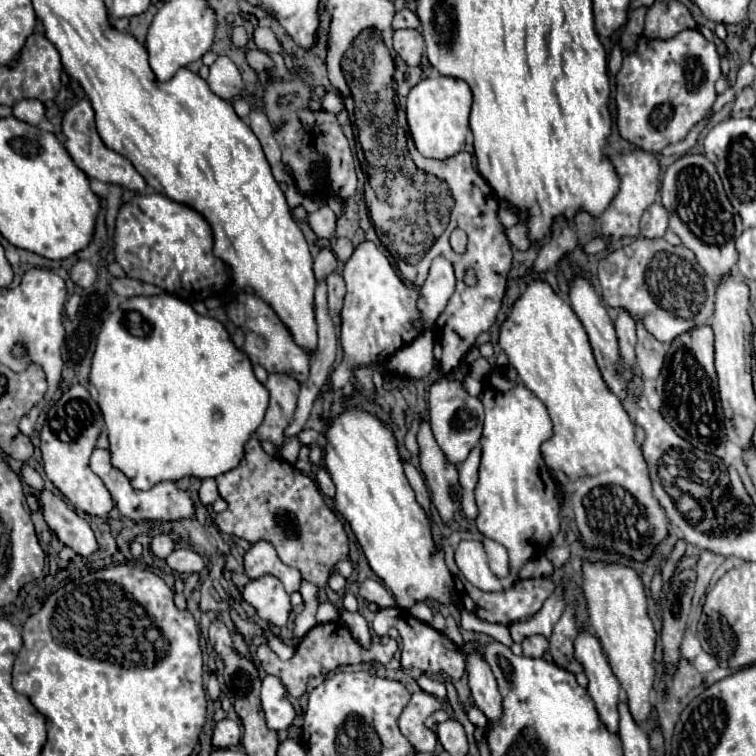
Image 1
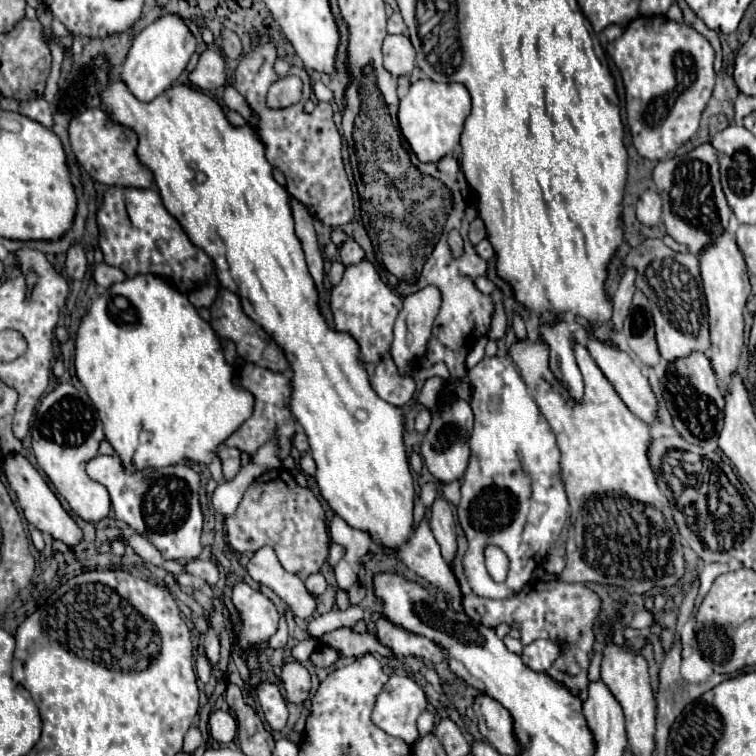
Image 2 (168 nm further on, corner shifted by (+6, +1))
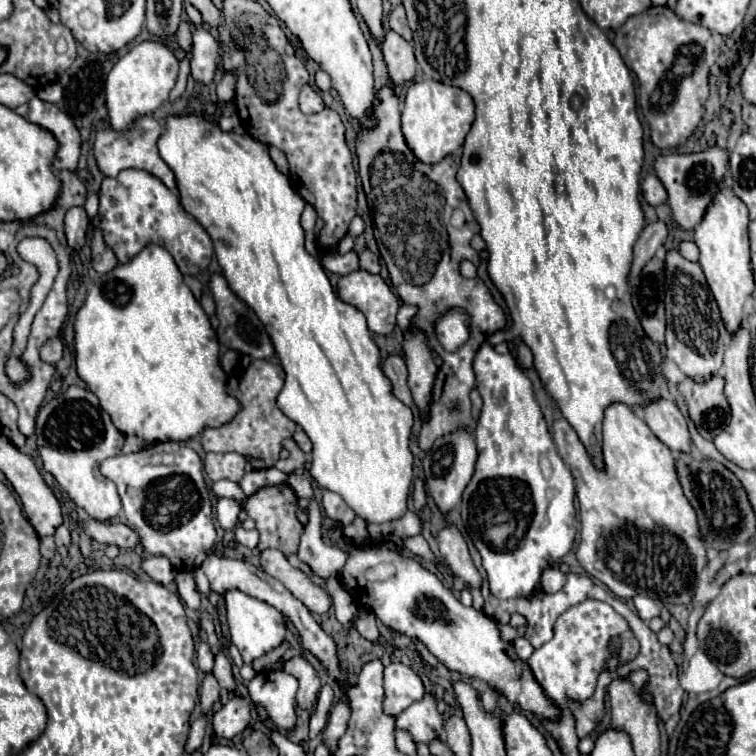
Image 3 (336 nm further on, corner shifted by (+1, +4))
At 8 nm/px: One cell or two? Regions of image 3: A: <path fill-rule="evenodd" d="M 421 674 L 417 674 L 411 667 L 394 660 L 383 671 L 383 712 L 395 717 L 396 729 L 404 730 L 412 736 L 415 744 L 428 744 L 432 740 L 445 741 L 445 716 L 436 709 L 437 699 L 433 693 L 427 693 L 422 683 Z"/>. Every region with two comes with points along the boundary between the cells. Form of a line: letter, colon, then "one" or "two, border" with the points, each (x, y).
A: two, border (427, 693), (422, 699), (412, 703), (395, 717)

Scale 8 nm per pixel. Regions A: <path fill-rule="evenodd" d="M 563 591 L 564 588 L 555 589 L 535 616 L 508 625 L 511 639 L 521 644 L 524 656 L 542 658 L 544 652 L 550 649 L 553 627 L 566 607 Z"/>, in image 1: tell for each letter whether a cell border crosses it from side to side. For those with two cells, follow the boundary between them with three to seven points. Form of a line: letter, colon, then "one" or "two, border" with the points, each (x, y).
A: two, border (548, 640), (543, 635), (531, 634), (520, 643)

